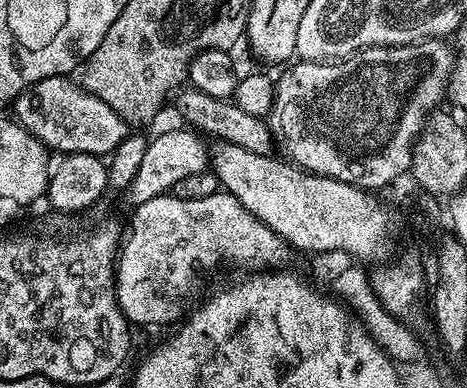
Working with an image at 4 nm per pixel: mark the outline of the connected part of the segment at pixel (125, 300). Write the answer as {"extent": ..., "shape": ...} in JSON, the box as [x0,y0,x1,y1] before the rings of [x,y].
{"extent":[114,189,292,327],"shape":[[[225,189],[217,190],[211,195],[198,195],[195,199],[185,199],[184,196],[178,195],[179,193],[157,195],[152,197],[152,201],[144,201],[133,208],[134,216],[130,219],[130,232],[127,235],[125,232],[114,273],[114,295],[118,299],[124,317],[130,324],[138,326],[139,323],[142,327],[158,327],[161,323],[177,324],[183,318],[184,312],[187,310],[186,302],[189,301],[190,294],[194,291],[194,282],[198,279],[197,267],[218,267],[222,262],[226,262],[235,263],[238,267],[246,267],[242,269],[282,269],[289,264],[286,262],[289,261],[290,255],[292,256],[290,244],[284,242],[275,231],[268,229],[268,225],[264,225],[252,213],[248,213],[248,209],[244,209],[244,205],[240,205],[240,201],[236,201],[236,197],[232,197]]]}

